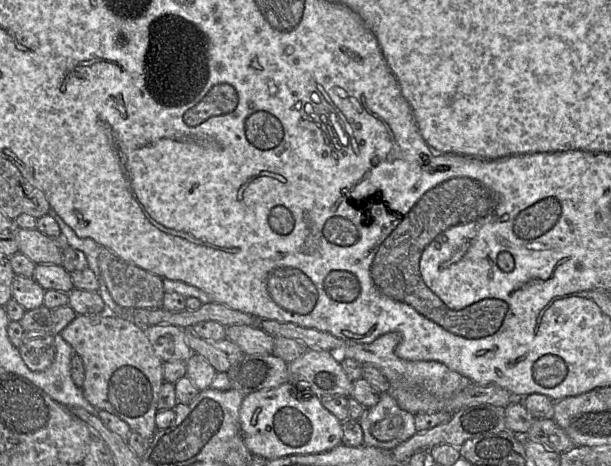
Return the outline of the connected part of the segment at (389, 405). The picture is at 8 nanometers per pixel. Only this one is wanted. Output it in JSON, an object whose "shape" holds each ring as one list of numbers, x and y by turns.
{"shape":[[380,392,379,401,368,409,368,418,360,422,363,431,363,445,392,450,399,443,409,439,416,433,415,415,401,409,389,393]]}

